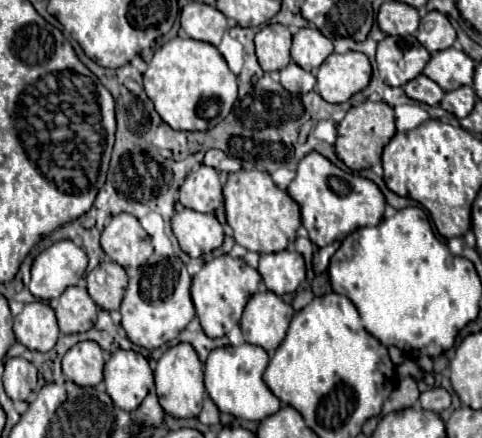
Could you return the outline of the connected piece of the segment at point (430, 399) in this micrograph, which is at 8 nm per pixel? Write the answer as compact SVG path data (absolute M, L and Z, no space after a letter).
M433 387L433 389L425 391L425 393L421 393L419 403L421 403L421 407L427 409L427 411L441 413L443 409L447 409L447 407L451 405L451 397L449 397L449 393L447 393L445 389L441 389L441 387Z

